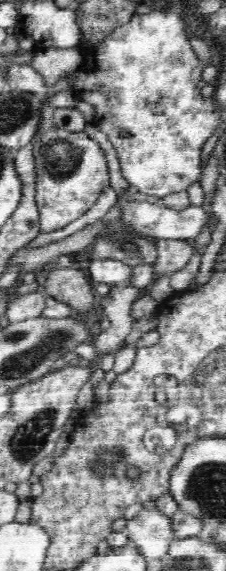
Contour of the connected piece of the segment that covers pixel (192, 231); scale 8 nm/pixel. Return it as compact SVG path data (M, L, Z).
M130 202L120 204L124 210L122 220L149 239L193 241L210 222L194 222L194 214L184 210L174 210L162 204Z

